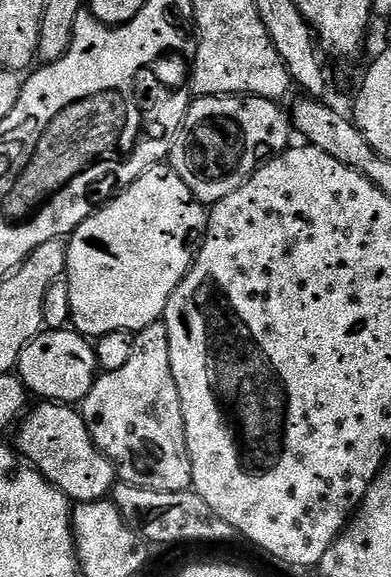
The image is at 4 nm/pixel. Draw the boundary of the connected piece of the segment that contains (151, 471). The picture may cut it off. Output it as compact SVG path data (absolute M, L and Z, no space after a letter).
M163 320L135 334L126 367L97 376L90 395L82 403L82 416L94 443L111 459L117 470L128 472L126 481L156 492L186 492L192 489L192 460L188 454L182 403L170 367L170 335Z

